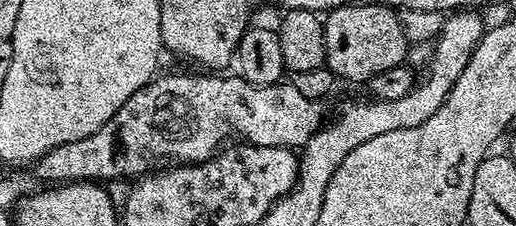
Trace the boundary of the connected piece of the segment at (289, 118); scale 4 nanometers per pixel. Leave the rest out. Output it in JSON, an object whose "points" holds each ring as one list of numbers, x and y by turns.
{"points":[[194,72,198,74,166,74,156,76,154,79,147,83,146,86,140,89,128,100,124,101,123,106,115,112,111,119,98,131,93,132,90,136,84,139,74,140,71,143,60,144,58,147,52,147,48,153,39,158,38,161,33,163,32,169,36,177,42,181,42,184,61,184,63,182,97,182,99,184,110,184,113,178,124,178,132,176,131,178,141,177,143,174,151,171,157,160,168,160,176,164,197,164,200,162,207,162,209,158,217,155,220,147,227,141,225,140,229,134,235,134,235,139,241,140,243,143,252,146,288,146,291,148,302,148,308,139,313,134,321,129,324,125,324,118,322,118,321,101,314,101,312,99,305,99,303,93,296,92,296,88,290,86,289,81,283,80,277,82,275,86,257,86,248,80,244,80,240,76,233,76,234,78,222,78,226,76,219,76,214,72]]}

